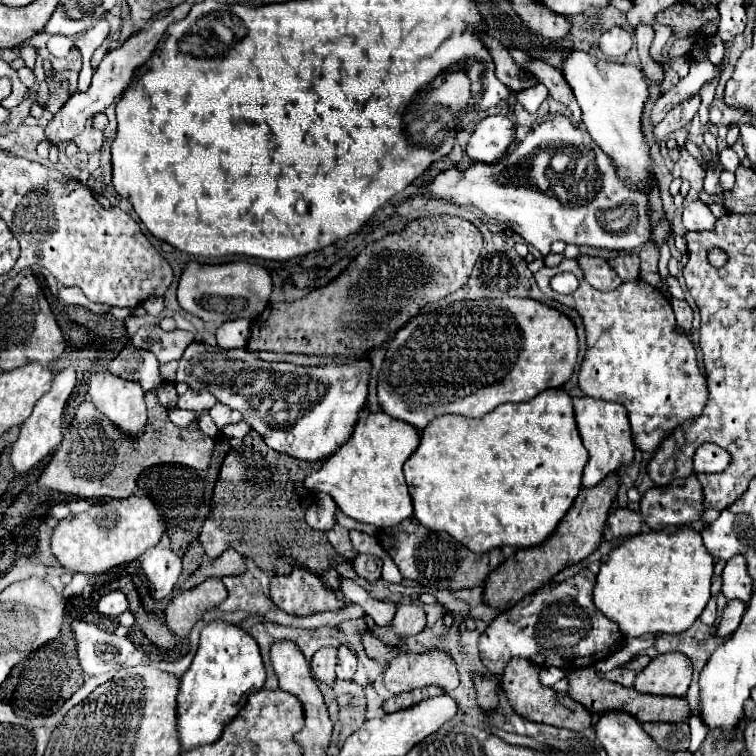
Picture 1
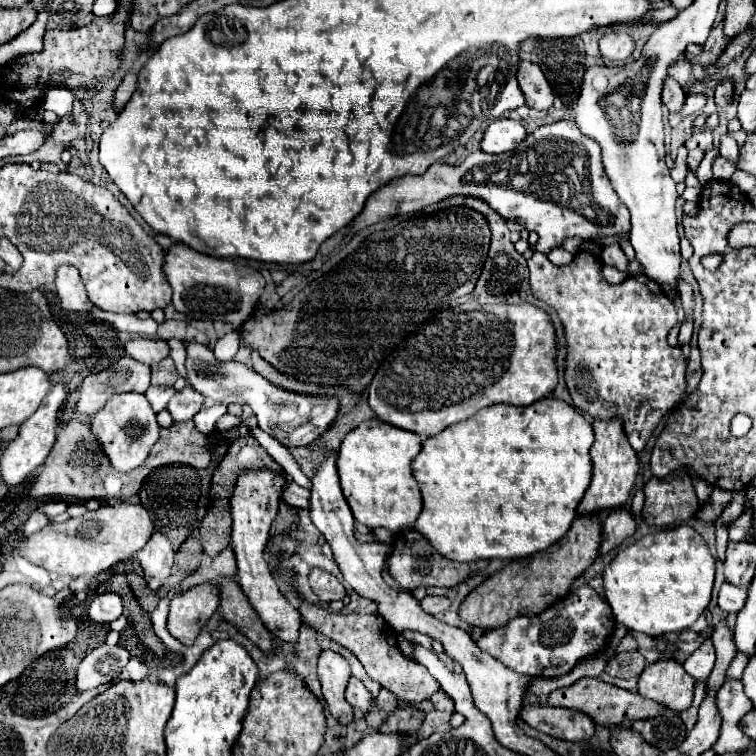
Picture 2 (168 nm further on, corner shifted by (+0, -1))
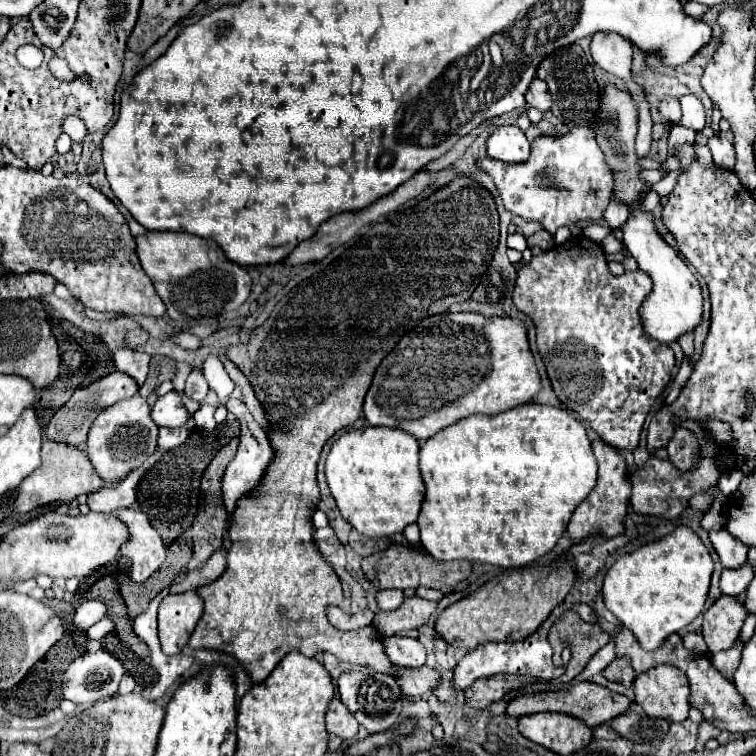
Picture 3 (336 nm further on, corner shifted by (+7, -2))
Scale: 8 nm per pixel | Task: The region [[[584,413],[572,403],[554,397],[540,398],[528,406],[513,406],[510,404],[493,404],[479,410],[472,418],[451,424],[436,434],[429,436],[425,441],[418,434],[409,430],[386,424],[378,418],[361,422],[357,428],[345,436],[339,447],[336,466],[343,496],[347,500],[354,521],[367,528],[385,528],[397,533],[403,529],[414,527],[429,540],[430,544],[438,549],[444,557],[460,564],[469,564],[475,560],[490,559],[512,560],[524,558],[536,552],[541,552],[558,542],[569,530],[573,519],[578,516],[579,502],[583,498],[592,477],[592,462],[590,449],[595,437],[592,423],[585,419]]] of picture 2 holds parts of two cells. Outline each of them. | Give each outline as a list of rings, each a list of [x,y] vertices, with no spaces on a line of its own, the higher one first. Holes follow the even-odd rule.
[[[554,397],[540,398],[528,406],[513,406],[510,404],[493,404],[479,410],[472,418],[451,424],[436,434],[422,441],[420,452],[411,461],[413,478],[419,485],[422,498],[422,510],[414,523],[414,529],[422,533],[430,544],[438,549],[444,557],[460,564],[469,564],[475,560],[490,559],[512,560],[524,558],[536,552],[541,552],[558,542],[569,530],[573,519],[578,516],[579,502],[583,498],[592,477],[592,462],[590,449],[595,437],[592,423],[585,419],[584,413],[572,403]]]
[[[378,418],[361,422],[348,432],[339,447],[336,466],[343,496],[355,522],[371,530],[380,527],[393,533],[414,527],[422,510],[422,498],[410,464],[421,447],[418,434]]]

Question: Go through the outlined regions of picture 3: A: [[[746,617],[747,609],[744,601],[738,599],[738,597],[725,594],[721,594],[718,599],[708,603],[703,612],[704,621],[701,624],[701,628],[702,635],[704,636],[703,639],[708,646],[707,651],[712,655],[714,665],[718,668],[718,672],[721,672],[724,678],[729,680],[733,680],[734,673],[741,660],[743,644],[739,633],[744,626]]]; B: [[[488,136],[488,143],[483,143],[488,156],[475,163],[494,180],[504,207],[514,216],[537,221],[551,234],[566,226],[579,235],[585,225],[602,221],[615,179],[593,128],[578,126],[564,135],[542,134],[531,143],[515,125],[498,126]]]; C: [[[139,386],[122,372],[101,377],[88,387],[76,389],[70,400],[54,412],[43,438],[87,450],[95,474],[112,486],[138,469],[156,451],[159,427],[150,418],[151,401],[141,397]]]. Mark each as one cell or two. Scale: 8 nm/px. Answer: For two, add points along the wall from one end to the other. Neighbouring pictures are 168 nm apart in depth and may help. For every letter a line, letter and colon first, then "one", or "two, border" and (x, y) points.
A: two, border (738, 635), (731, 645), (722, 650), (717, 650), (712, 655)
B: two, border (531, 143), (529, 156), (521, 162), (503, 162), (488, 156)
C: two, border (137, 394), (105, 407), (94, 418), (86, 433), (86, 448)

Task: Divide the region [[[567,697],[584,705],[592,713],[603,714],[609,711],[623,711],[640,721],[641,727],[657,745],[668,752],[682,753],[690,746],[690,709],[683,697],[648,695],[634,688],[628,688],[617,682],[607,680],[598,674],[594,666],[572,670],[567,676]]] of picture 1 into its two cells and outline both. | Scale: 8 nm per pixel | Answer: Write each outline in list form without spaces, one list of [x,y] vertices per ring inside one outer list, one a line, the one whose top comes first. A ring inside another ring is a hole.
[[[594,666],[572,670],[567,676],[567,697],[584,705],[592,713],[603,714],[609,711],[623,711],[643,722],[676,723],[690,718],[688,701],[683,697],[648,695],[634,688],[628,688],[617,682],[607,680],[598,674]]]
[[[688,720],[676,723],[643,722],[641,727],[665,751],[682,753],[689,749],[690,727]]]

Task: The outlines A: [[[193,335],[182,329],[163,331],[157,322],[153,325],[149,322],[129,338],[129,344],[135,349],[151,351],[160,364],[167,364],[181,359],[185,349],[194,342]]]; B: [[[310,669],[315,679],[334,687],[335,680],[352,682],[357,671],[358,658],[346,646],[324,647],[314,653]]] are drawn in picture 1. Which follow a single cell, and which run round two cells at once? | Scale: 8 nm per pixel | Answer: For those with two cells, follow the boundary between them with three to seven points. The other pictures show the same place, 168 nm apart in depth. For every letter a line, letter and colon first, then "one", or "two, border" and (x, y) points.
A: one
B: two, border (338, 649), (335, 663), (335, 675), (338, 679)

